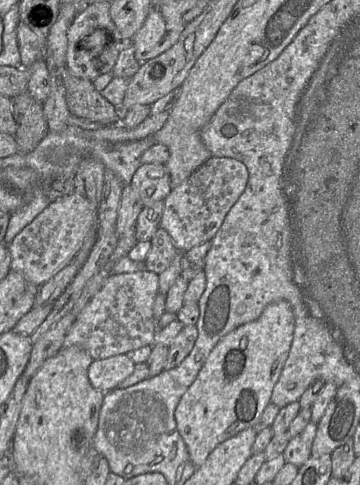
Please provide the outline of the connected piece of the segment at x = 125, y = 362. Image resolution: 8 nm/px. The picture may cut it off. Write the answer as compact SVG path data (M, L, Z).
M126 354L93 360L88 368L88 379L95 389L109 392L118 388L133 373L134 367L135 363Z

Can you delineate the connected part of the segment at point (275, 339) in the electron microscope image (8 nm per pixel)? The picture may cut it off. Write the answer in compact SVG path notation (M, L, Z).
M284 300L276 301L267 305L264 308L263 312L261 313L261 315L259 316L259 318L257 318L256 320L243 324L234 329L233 331L229 332L227 335L221 338L219 342L216 344L216 346L212 349L203 367L199 371L196 379L190 385L187 391L182 395L174 412L177 430L181 435L183 441L185 442L190 460L195 467L197 468L200 467L217 445L233 437L240 431L249 427L253 427L260 418L260 416L262 415L264 409L267 407L269 403L271 403L270 399L272 395L272 390L280 377L280 374L282 372L282 369L290 352L294 335L294 327L295 327L294 314L290 304Z

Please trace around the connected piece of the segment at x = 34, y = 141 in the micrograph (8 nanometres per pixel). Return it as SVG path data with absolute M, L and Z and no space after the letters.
M27 91L11 98L12 115L17 124L14 139L17 152L27 154L33 151L48 132L43 104Z

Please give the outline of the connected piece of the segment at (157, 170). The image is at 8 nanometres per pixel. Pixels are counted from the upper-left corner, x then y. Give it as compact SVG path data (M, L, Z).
M143 163L135 171L130 185L139 195L143 206L165 200L171 192L169 170L162 163Z

